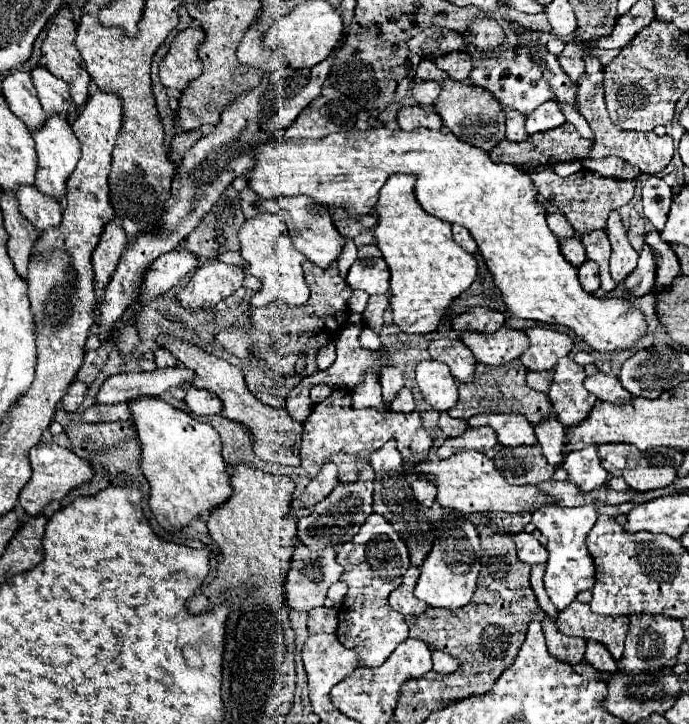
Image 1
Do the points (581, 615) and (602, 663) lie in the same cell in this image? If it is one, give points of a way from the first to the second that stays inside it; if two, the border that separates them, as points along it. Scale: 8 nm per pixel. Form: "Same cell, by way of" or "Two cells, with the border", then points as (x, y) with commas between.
Two cells, with the border (587, 640), (599, 641), (600, 643), (606, 645), (608, 651), (610, 651), (610, 653), (612, 654), (612, 657), (618, 661)

